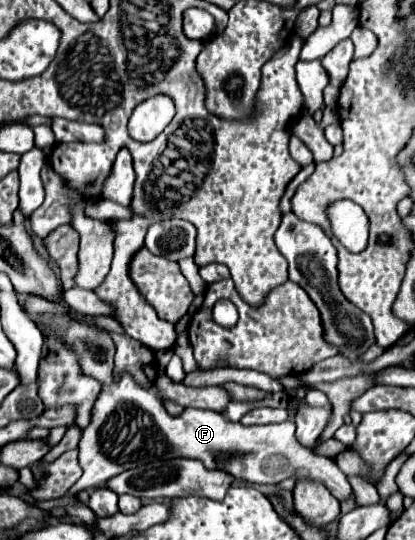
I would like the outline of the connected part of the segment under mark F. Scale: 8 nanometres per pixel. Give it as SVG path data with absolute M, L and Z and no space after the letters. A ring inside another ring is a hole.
M67 313L45 319L43 323L41 317L37 317L35 325L39 329L45 325L51 329L61 329L65 343L75 345L73 349L77 349L77 355L81 357L81 373L101 381L101 393L95 401L93 417L79 441L79 465L83 475L77 485L73 485L75 489L69 491L70 496L81 489L95 489L99 485L103 487L117 473L145 465L149 461L189 457L199 459L207 469L221 469L235 479L255 483L279 483L291 475L297 479L313 477L327 483L329 491L337 499L353 499L353 489L337 463L329 457L315 455L309 447L303 447L295 439L295 423L285 421L275 425L247 427L225 419L221 413L201 409L183 409L181 415L173 417L163 407L163 399L155 385L145 389L137 385L127 373L121 373L119 381L115 381L115 345L105 329L97 325L85 325Z

